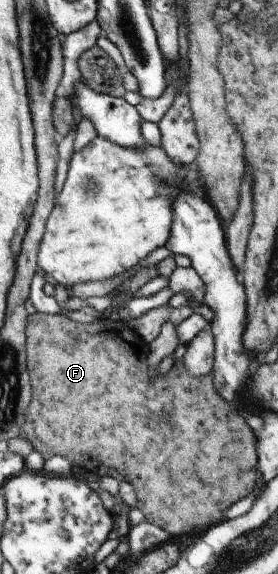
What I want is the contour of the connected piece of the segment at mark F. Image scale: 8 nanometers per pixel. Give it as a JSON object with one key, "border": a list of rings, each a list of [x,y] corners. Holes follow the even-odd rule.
{"border":[[[62,312],[62,313],[60,313],[60,314],[44,314],[44,313],[34,313],[34,314],[33,314],[33,315],[27,315],[27,326],[26,326],[26,337],[25,337],[25,367],[26,367],[26,370],[27,370],[27,373],[28,373],[28,375],[29,375],[29,383],[30,383],[30,387],[32,387],[32,391],[31,391],[31,399],[30,399],[30,401],[29,401],[29,403],[30,403],[30,405],[29,405],[29,406],[28,406],[28,407],[27,407],[27,409],[26,409],[26,412],[25,412],[25,413],[24,413],[24,419],[25,419],[25,427],[24,427],[24,429],[23,429],[23,431],[20,431],[20,437],[21,437],[21,438],[22,438],[22,437],[23,437],[23,438],[24,438],[24,439],[26,439],[26,440],[27,440],[27,441],[28,441],[28,442],[31,442],[31,443],[34,443],[34,445],[35,445],[35,449],[36,449],[36,450],[37,450],[37,451],[38,451],[38,452],[39,452],[39,454],[40,454],[40,456],[41,456],[41,458],[42,458],[42,459],[43,459],[43,461],[47,461],[47,460],[48,460],[48,459],[49,459],[49,458],[52,458],[52,457],[53,457],[53,456],[60,456],[60,457],[64,457],[64,458],[65,458],[65,459],[66,459],[66,461],[68,461],[68,464],[69,464],[69,465],[70,465],[70,467],[71,467],[71,468],[72,468],[72,469],[79,469],[79,470],[80,470],[80,469],[85,469],[85,470],[86,470],[86,471],[87,471],[87,472],[91,472],[91,473],[92,473],[92,474],[93,474],[93,475],[95,475],[95,476],[97,476],[97,479],[98,479],[98,480],[99,480],[99,478],[101,478],[101,477],[103,477],[103,476],[104,476],[104,475],[98,475],[98,471],[100,471],[100,467],[104,467],[104,469],[106,469],[106,473],[104,473],[104,474],[106,474],[106,475],[107,475],[107,470],[109,470],[109,469],[113,469],[113,470],[115,470],[115,471],[117,471],[117,472],[119,472],[119,473],[122,473],[122,475],[124,475],[124,479],[125,479],[125,481],[126,481],[126,482],[128,482],[128,483],[129,483],[129,484],[131,484],[131,485],[132,485],[132,486],[133,486],[133,487],[134,487],[134,493],[135,493],[135,494],[136,494],[136,505],[134,505],[134,508],[137,508],[137,509],[138,509],[138,510],[140,510],[140,511],[141,511],[141,512],[142,512],[142,515],[144,515],[144,520],[145,520],[145,521],[148,521],[148,522],[149,522],[149,523],[152,523],[152,524],[153,524],[153,525],[156,525],[156,526],[157,526],[157,527],[158,527],[158,528],[159,528],[159,529],[162,529],[162,531],[164,531],[164,532],[165,532],[165,533],[168,533],[168,536],[170,536],[170,535],[172,535],[172,537],[174,537],[174,535],[188,535],[188,536],[189,536],[189,535],[191,535],[191,536],[192,536],[192,533],[194,533],[194,531],[196,531],[196,529],[201,529],[201,530],[202,530],[202,531],[206,531],[206,530],[207,530],[207,529],[208,529],[208,528],[210,528],[210,527],[211,527],[211,526],[214,526],[214,525],[215,525],[215,524],[218,524],[218,523],[219,523],[219,522],[220,522],[220,521],[221,521],[221,520],[222,520],[222,517],[223,517],[223,516],[224,516],[224,512],[225,512],[225,511],[226,511],[226,510],[227,510],[227,509],[228,509],[228,507],[230,507],[230,506],[231,506],[231,505],[232,505],[232,504],[233,504],[233,503],[236,503],[236,501],[238,501],[238,500],[240,500],[240,499],[242,499],[242,498],[243,498],[243,497],[246,497],[246,496],[247,496],[247,495],[250,495],[250,493],[252,493],[252,489],[254,489],[254,486],[255,486],[255,484],[254,484],[254,483],[256,483],[256,471],[257,471],[257,468],[256,468],[256,465],[257,465],[257,456],[256,456],[256,439],[255,439],[255,437],[254,437],[254,435],[253,435],[253,431],[252,431],[252,429],[248,429],[248,425],[246,425],[246,421],[244,421],[244,419],[242,419],[242,417],[240,417],[240,415],[238,415],[238,413],[236,413],[236,408],[235,408],[235,405],[234,405],[234,404],[232,404],[232,403],[229,403],[229,402],[225,402],[225,401],[224,401],[224,400],[222,400],[222,399],[221,399],[221,398],[220,398],[220,397],[219,397],[219,396],[218,396],[218,395],[217,395],[217,393],[216,393],[216,391],[214,391],[214,387],[212,387],[212,379],[211,379],[211,373],[209,373],[209,374],[207,374],[207,375],[202,375],[202,377],[190,377],[190,375],[188,375],[188,373],[186,373],[186,371],[184,371],[184,367],[182,367],[182,363],[180,363],[180,359],[178,359],[178,360],[175,360],[175,361],[174,361],[174,363],[173,363],[173,365],[172,365],[172,367],[170,367],[170,370],[169,370],[169,371],[168,371],[168,373],[166,373],[166,375],[164,375],[164,376],[162,376],[162,375],[157,375],[157,373],[155,373],[155,375],[152,375],[152,379],[150,379],[150,375],[148,375],[148,365],[147,365],[147,363],[146,363],[146,358],[147,358],[147,349],[148,349],[148,348],[147,348],[147,344],[146,344],[146,343],[144,343],[144,341],[143,341],[143,340],[142,340],[142,339],[141,339],[141,338],[140,338],[140,337],[139,337],[139,336],[138,336],[138,335],[137,335],[137,334],[136,334],[136,333],[135,333],[135,332],[134,332],[134,331],[132,331],[132,329],[131,329],[131,328],[130,328],[130,327],[129,327],[129,326],[128,326],[128,325],[127,325],[127,324],[125,324],[125,323],[122,323],[122,322],[121,322],[121,321],[114,321],[114,320],[111,320],[111,319],[110,319],[110,318],[104,318],[104,317],[101,317],[101,318],[100,318],[100,319],[99,319],[99,320],[94,320],[94,321],[93,321],[93,322],[92,322],[92,323],[76,323],[76,321],[72,321],[72,320],[71,320],[71,319],[68,319],[68,317],[66,317],[66,315],[65,315],[65,313],[64,313],[64,312]],[[96,399],[102,399],[102,403],[106,403],[106,407],[104,407],[104,409],[100,409],[100,407],[98,407],[98,401],[96,401]]]}

